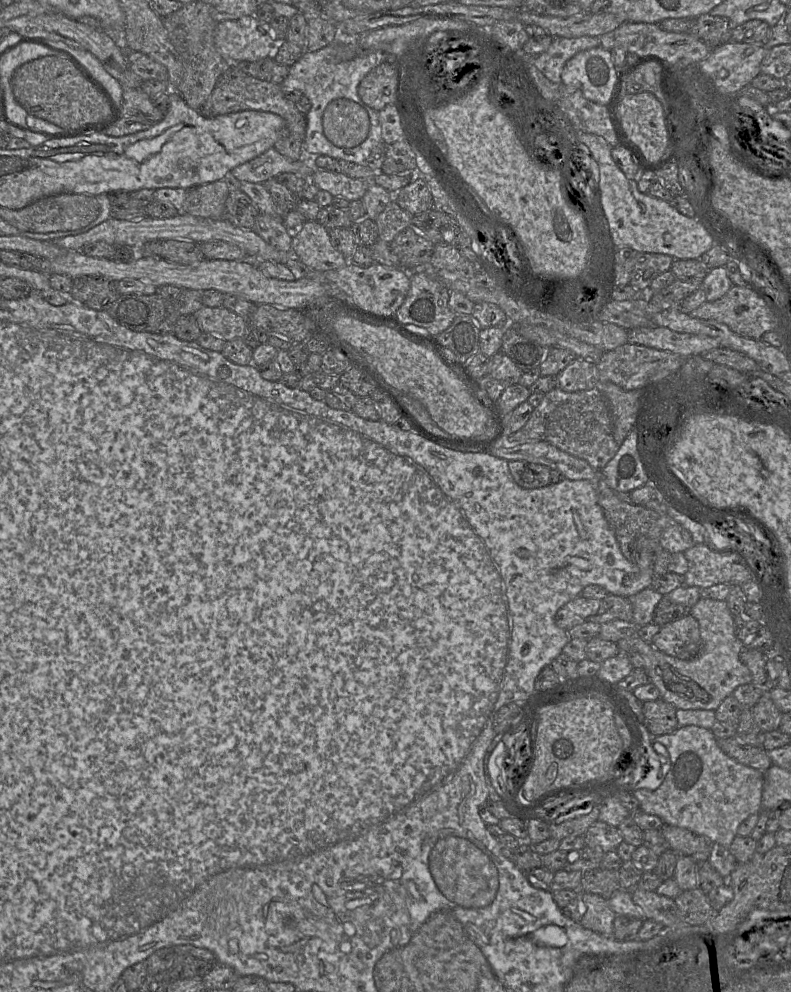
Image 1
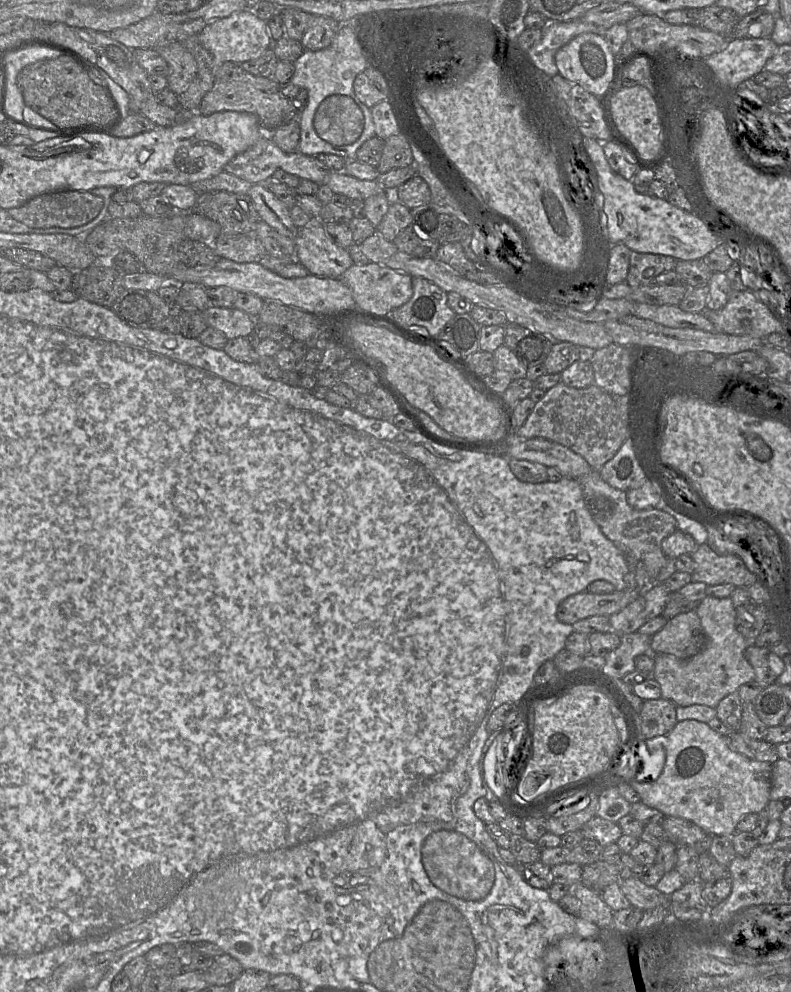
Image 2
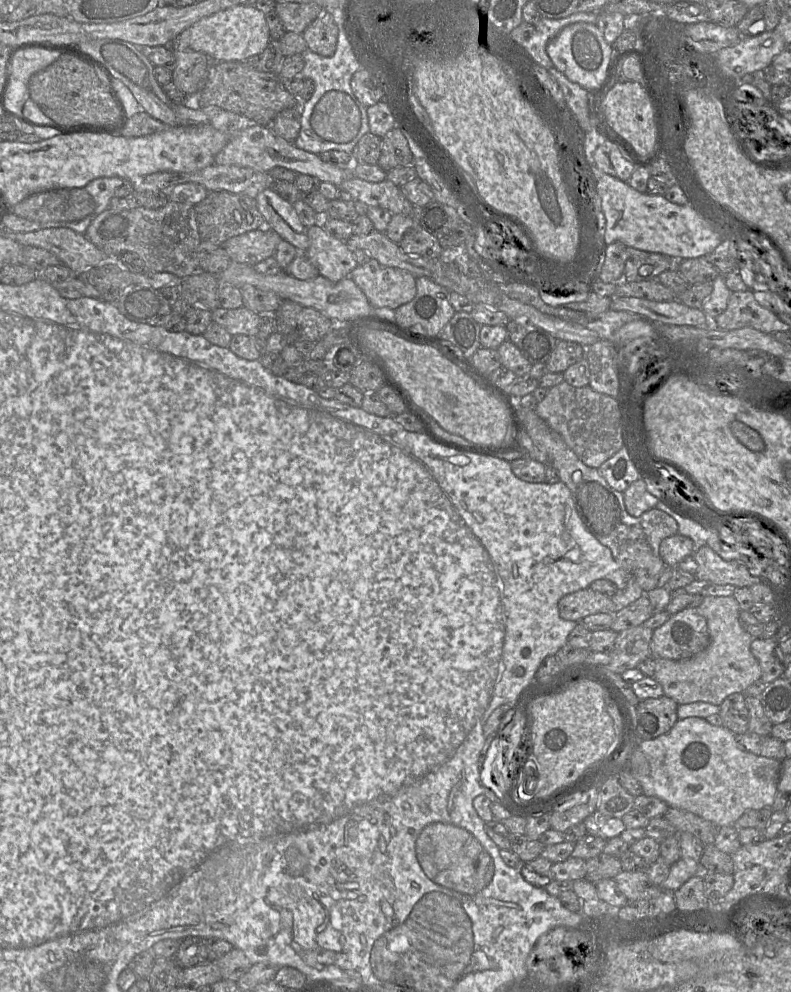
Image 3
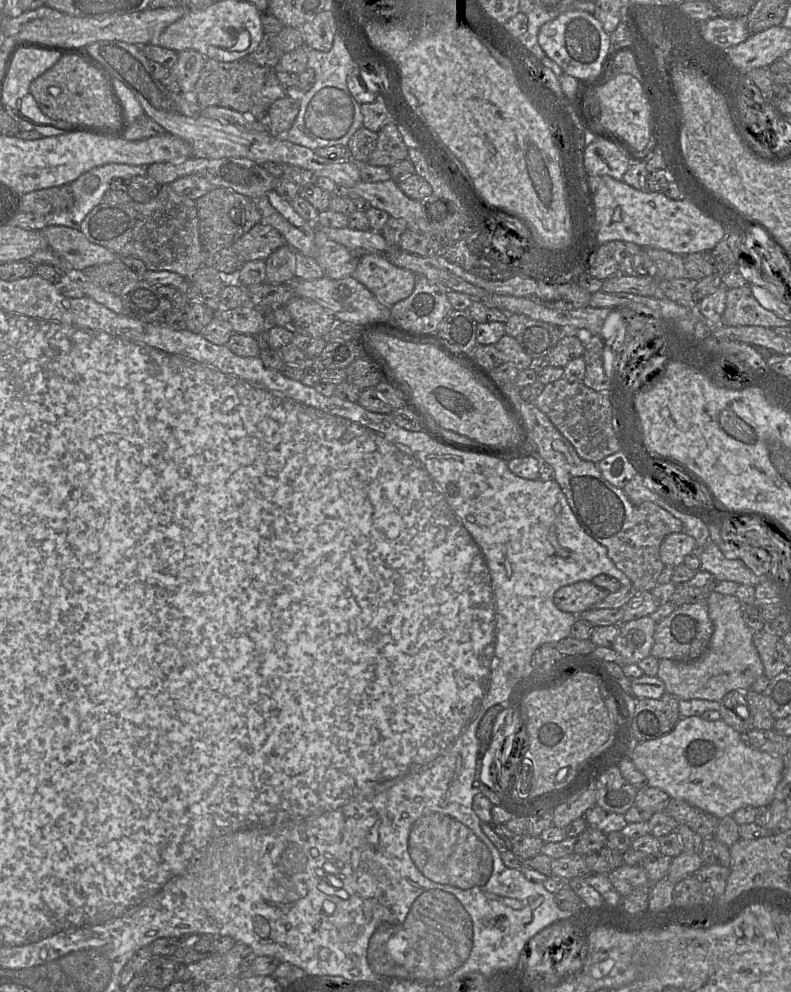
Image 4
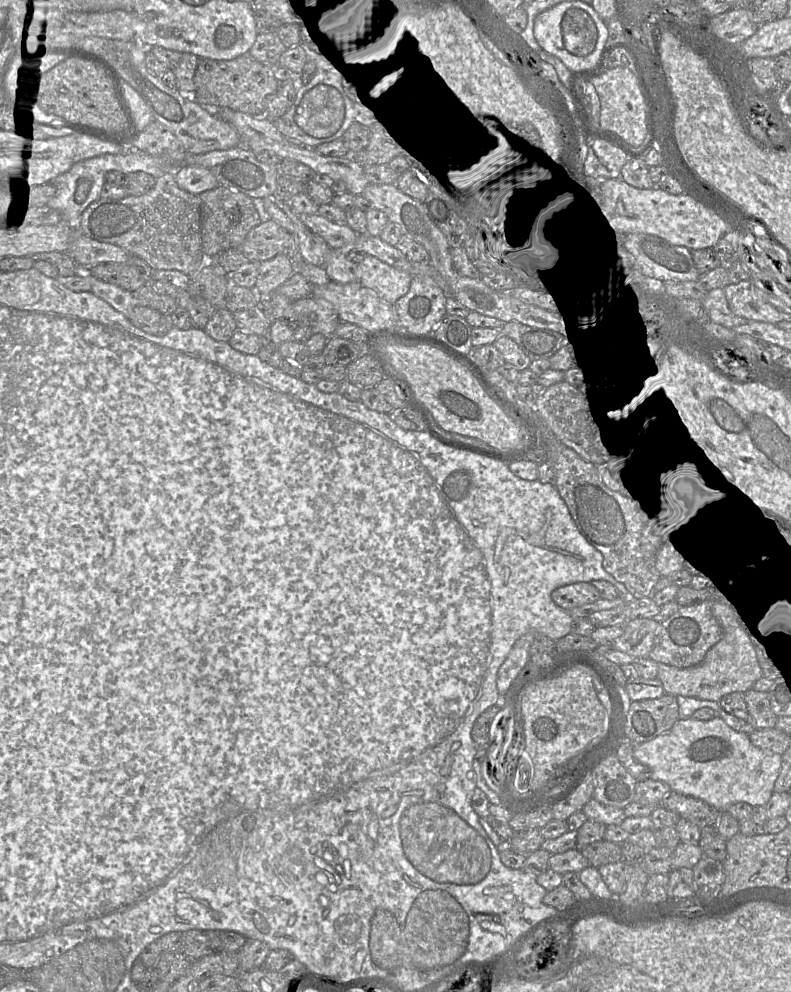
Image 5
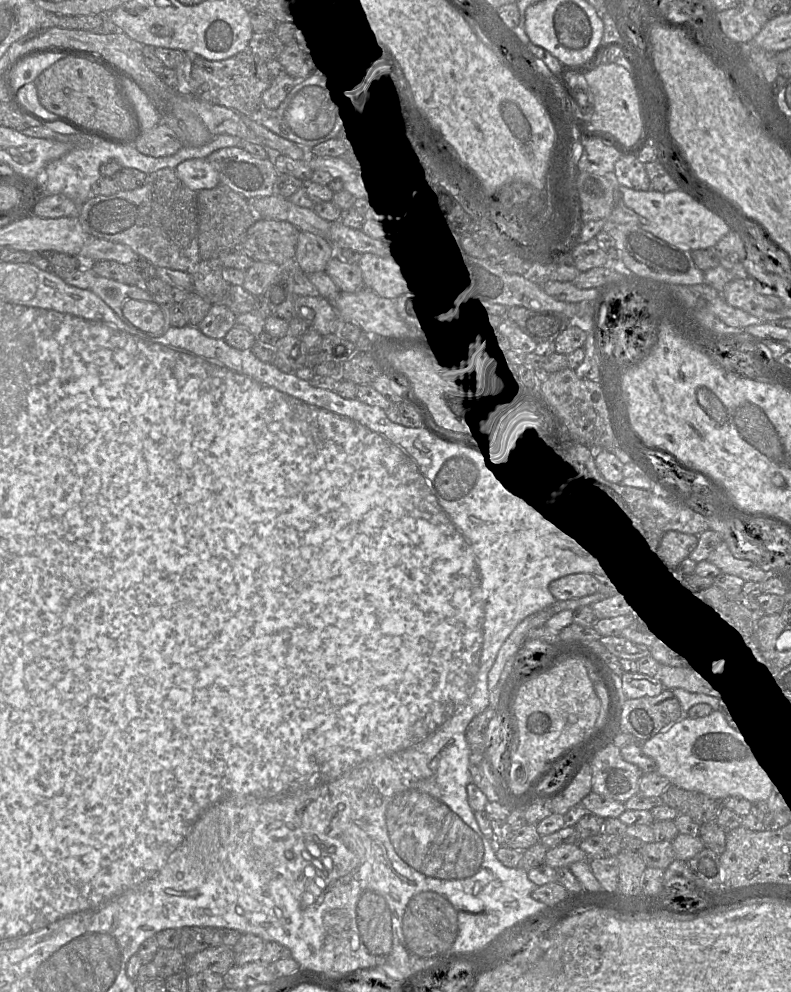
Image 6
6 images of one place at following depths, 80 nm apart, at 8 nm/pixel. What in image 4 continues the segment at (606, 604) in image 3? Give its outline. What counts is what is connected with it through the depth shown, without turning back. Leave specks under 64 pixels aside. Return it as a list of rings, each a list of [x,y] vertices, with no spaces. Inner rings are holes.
[[[579,581],[558,589],[554,595],[555,605],[564,612],[580,615],[603,600],[609,592],[597,587],[592,581]]]

